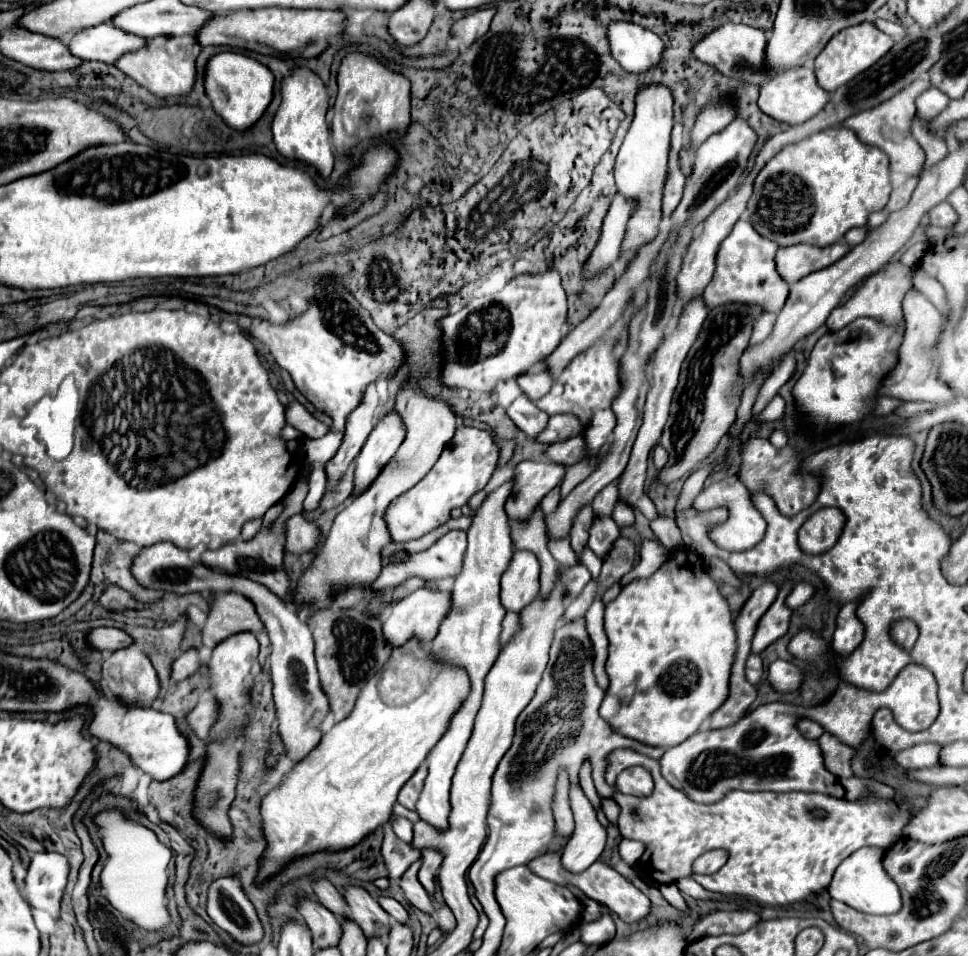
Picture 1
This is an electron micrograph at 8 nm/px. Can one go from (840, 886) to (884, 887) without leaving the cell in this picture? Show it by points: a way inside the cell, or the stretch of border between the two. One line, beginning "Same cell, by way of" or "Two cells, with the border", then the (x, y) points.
Same cell, by way of (862, 889)

